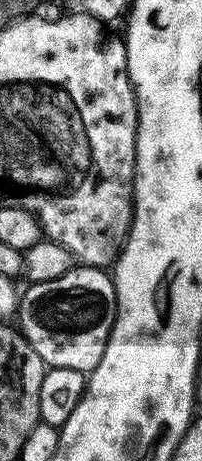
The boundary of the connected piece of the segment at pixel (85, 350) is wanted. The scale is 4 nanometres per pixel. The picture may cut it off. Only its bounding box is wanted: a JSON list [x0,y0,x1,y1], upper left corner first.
[22,264,116,372]

